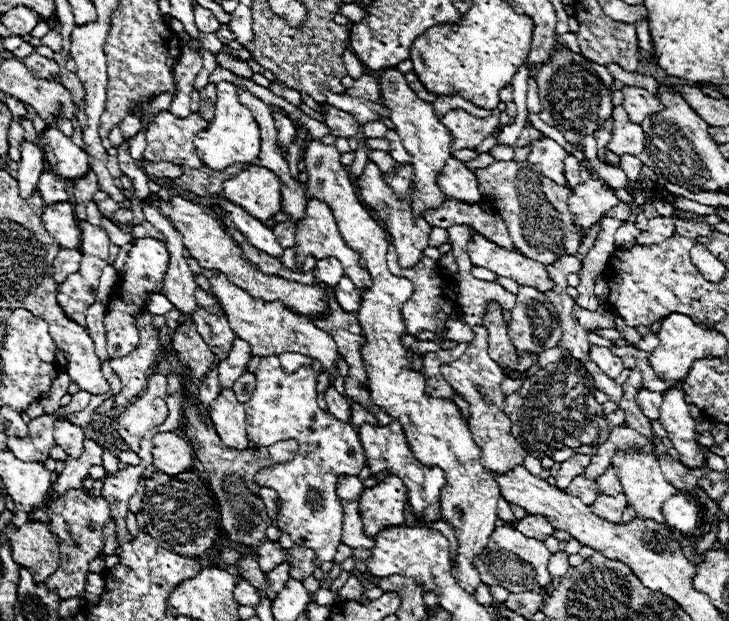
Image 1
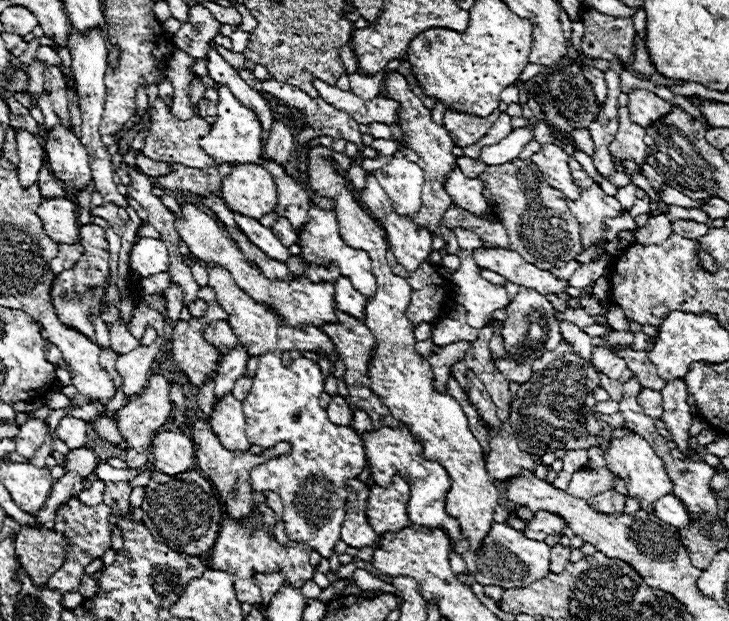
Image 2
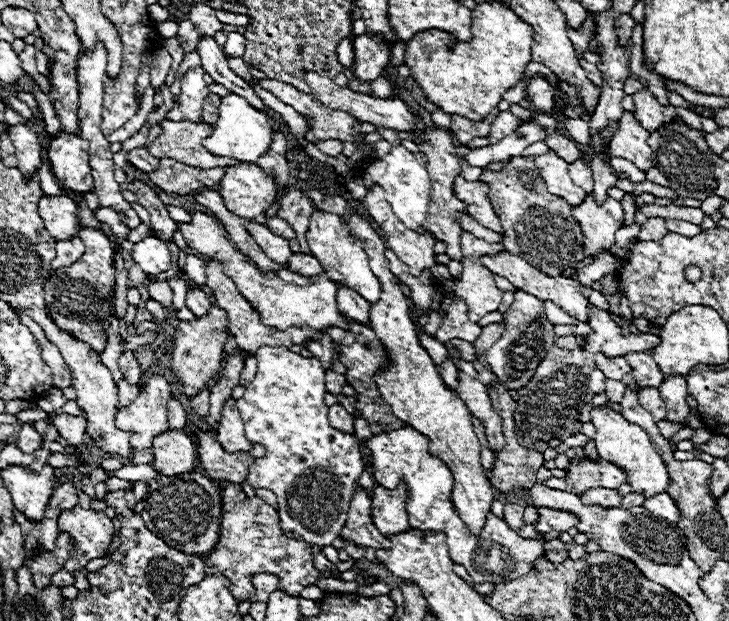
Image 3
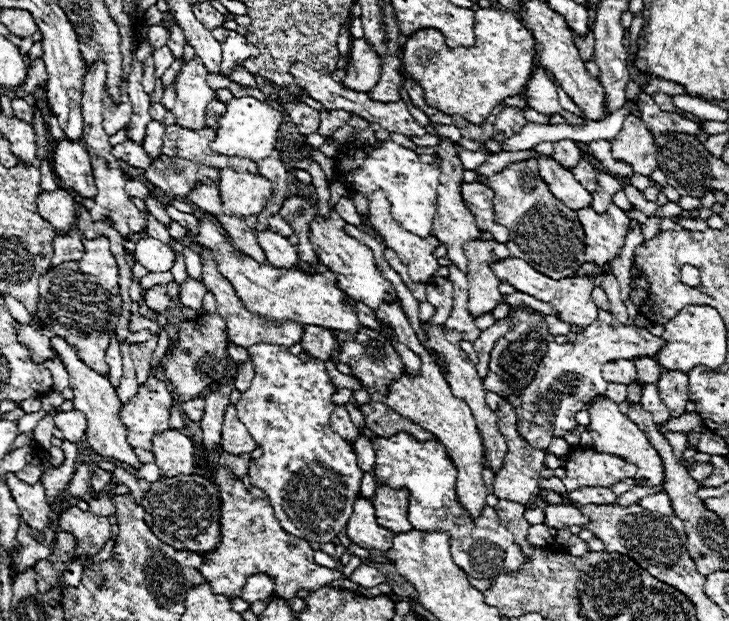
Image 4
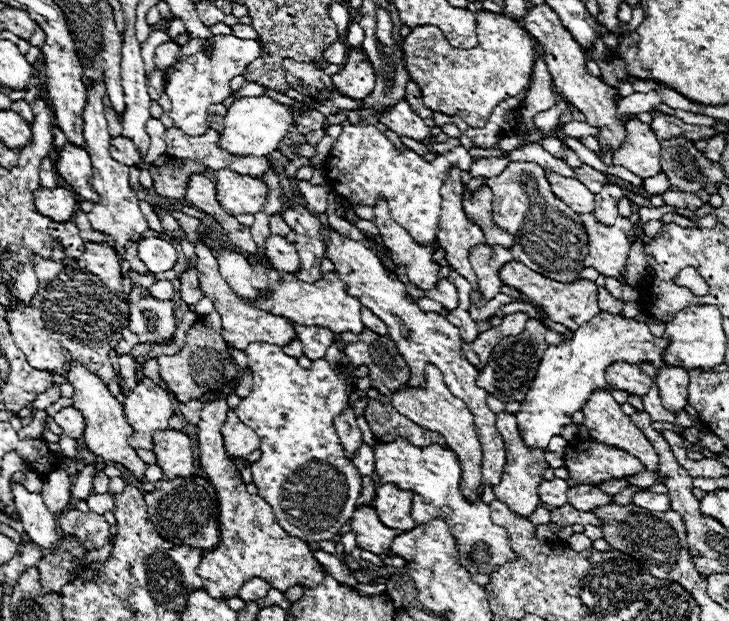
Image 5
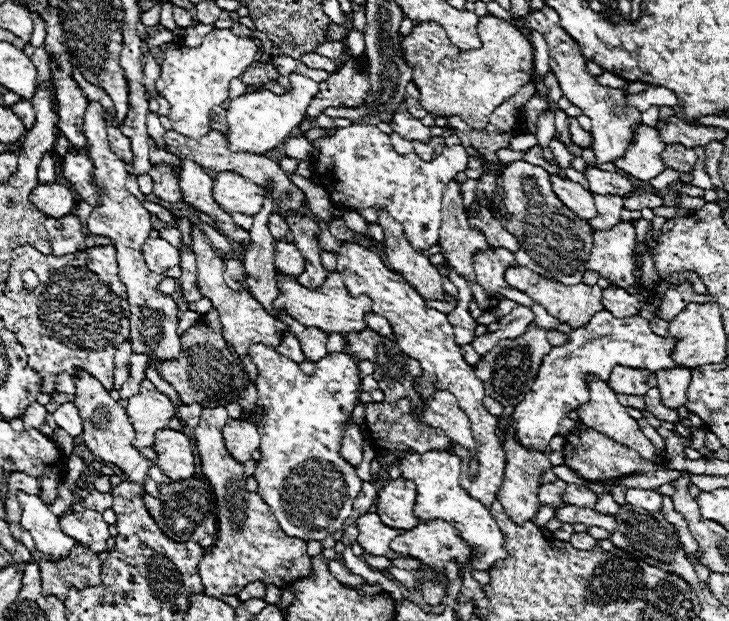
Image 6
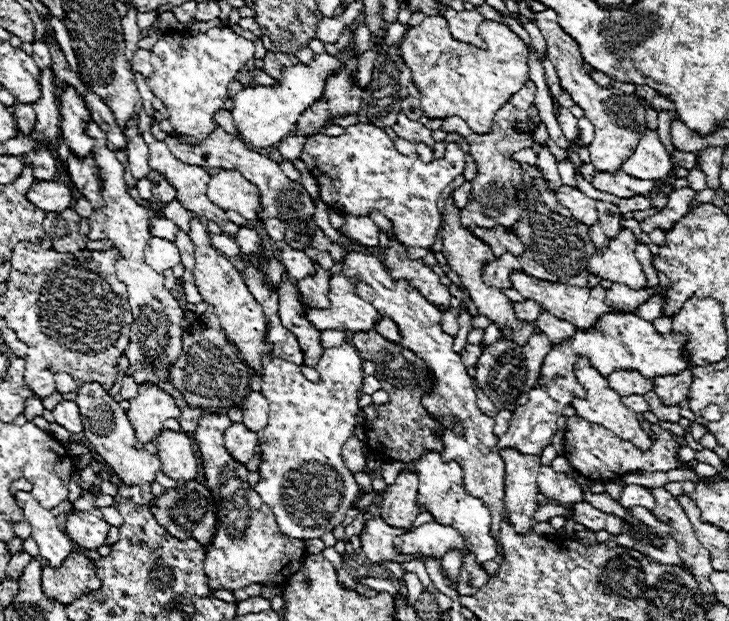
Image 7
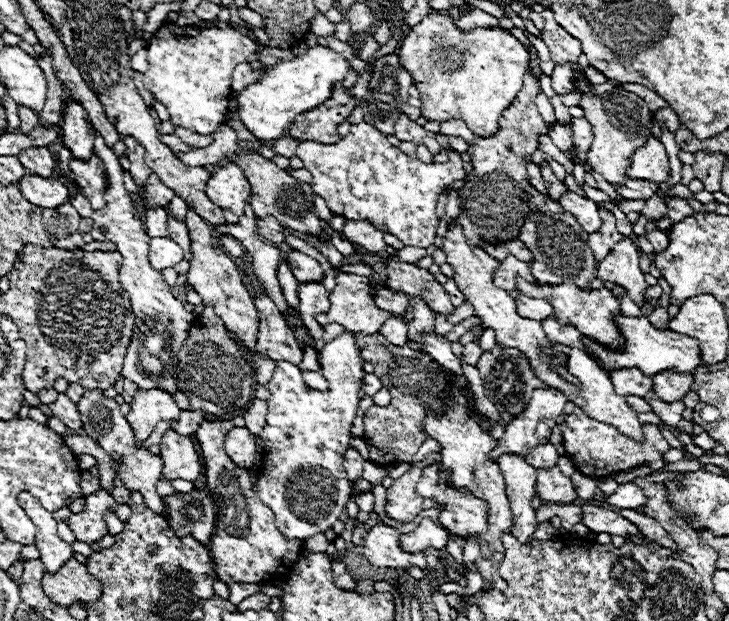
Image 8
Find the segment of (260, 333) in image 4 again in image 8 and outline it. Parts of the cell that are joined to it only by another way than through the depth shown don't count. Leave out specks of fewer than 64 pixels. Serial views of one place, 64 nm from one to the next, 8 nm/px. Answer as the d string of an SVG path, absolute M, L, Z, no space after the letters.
M188 208L188 212L186 212L186 226L190 232L190 240L192 240L192 266L186 272L188 284L194 286L194 290L200 294L202 302L206 306L212 306L216 310L216 314L222 318L224 326L252 352L256 380L259 384L266 385L272 377L276 364L256 352L258 310L256 310L256 306L250 298L250 292L246 290L246 286L236 270L236 264L222 250L218 234L214 232L214 236L212 236L212 226L202 216L198 216L192 208Z

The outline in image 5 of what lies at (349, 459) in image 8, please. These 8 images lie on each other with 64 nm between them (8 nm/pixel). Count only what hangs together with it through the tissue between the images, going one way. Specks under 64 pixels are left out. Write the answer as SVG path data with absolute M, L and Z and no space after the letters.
M344 410L336 420L334 420L334 428L345 449L346 456L354 458L358 446L363 443L361 432L356 424L356 416L354 410Z

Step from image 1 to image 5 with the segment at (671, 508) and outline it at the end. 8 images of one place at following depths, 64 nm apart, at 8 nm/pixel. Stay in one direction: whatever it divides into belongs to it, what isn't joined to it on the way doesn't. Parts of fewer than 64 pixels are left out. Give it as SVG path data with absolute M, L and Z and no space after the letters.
M638 490L632 496L632 502L636 506L640 506L640 508L650 510L650 512L666 512L666 510L670 510L668 494L654 494L650 490Z

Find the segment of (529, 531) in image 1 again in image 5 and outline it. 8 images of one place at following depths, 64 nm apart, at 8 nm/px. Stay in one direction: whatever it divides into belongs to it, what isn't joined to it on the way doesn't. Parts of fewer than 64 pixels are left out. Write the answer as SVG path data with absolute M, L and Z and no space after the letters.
M564 504L560 508L550 510L550 522L558 524L558 526L574 526L574 524L582 524L582 526L586 526L586 524L602 526L602 520L598 520L596 514L574 510L570 504Z

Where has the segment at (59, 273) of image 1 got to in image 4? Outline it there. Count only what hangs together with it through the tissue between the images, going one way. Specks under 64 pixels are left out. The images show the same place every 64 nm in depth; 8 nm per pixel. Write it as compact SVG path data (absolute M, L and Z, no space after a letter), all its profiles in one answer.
M74 228L68 234L56 234L54 236L54 258L52 264L58 266L58 262L72 262L82 258L84 246L82 246L82 236Z

